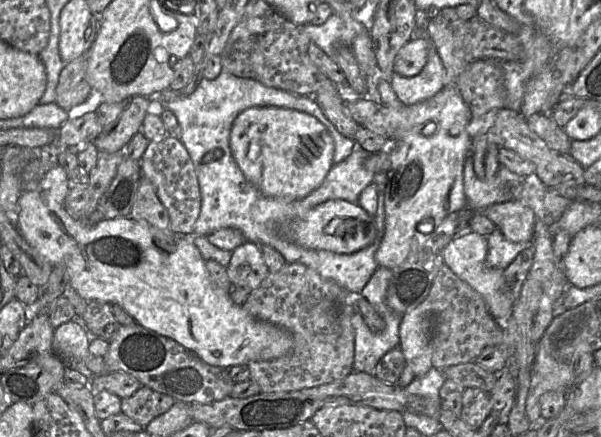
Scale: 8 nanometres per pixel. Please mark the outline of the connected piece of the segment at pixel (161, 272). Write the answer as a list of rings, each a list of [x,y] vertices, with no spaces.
[[[57,165],[47,171],[36,188],[23,190],[18,201],[16,228],[27,243],[52,266],[57,264],[63,264],[66,266],[69,274],[69,284],[82,298],[87,301],[99,300],[120,305],[135,319],[138,324],[160,335],[175,340],[192,351],[207,364],[217,367],[230,368],[237,364],[248,364],[250,361],[274,360],[286,355],[292,349],[294,340],[292,334],[288,330],[273,323],[254,318],[245,310],[243,305],[235,304],[229,293],[225,293],[212,283],[206,268],[206,261],[203,259],[199,249],[195,246],[192,235],[178,234],[173,232],[171,229],[161,230],[151,226],[146,221],[135,220],[129,216],[104,219],[97,223],[88,223],[83,220],[83,218],[75,218],[71,216],[65,209],[64,201],[69,188],[70,179],[68,174],[64,172],[64,168],[62,166]]]

